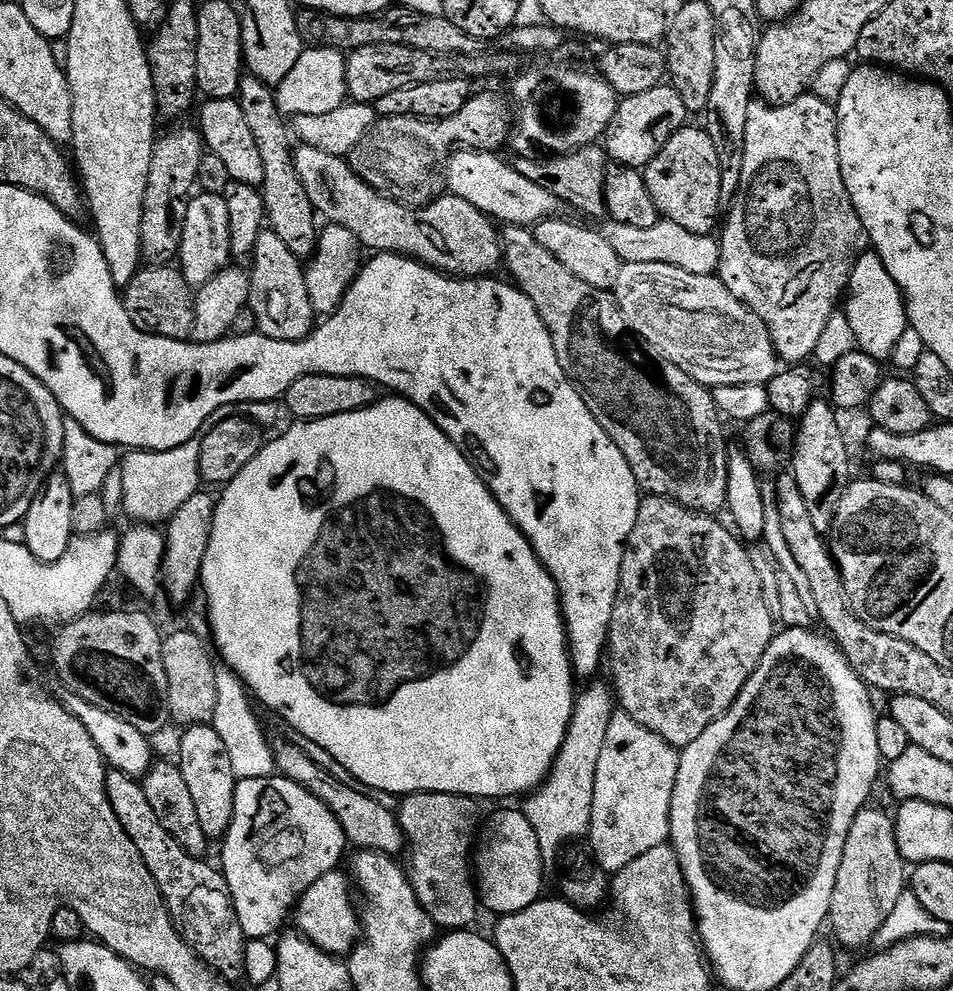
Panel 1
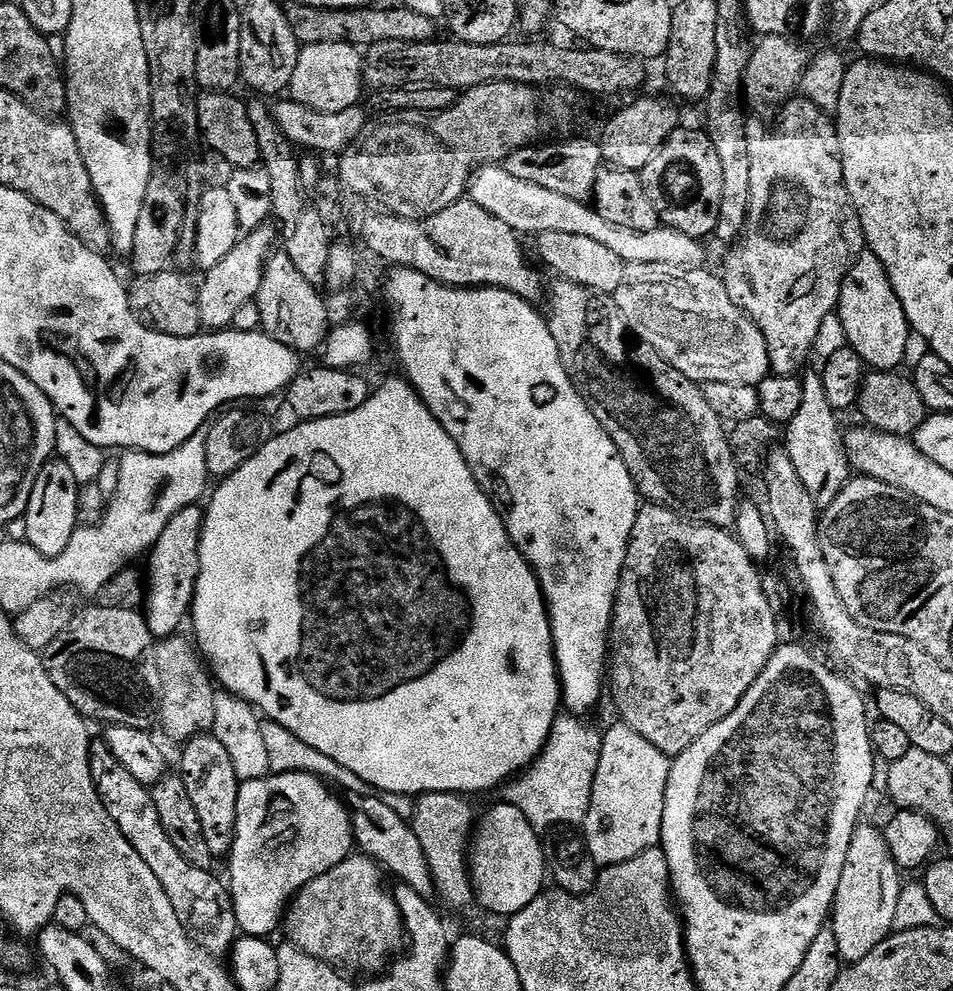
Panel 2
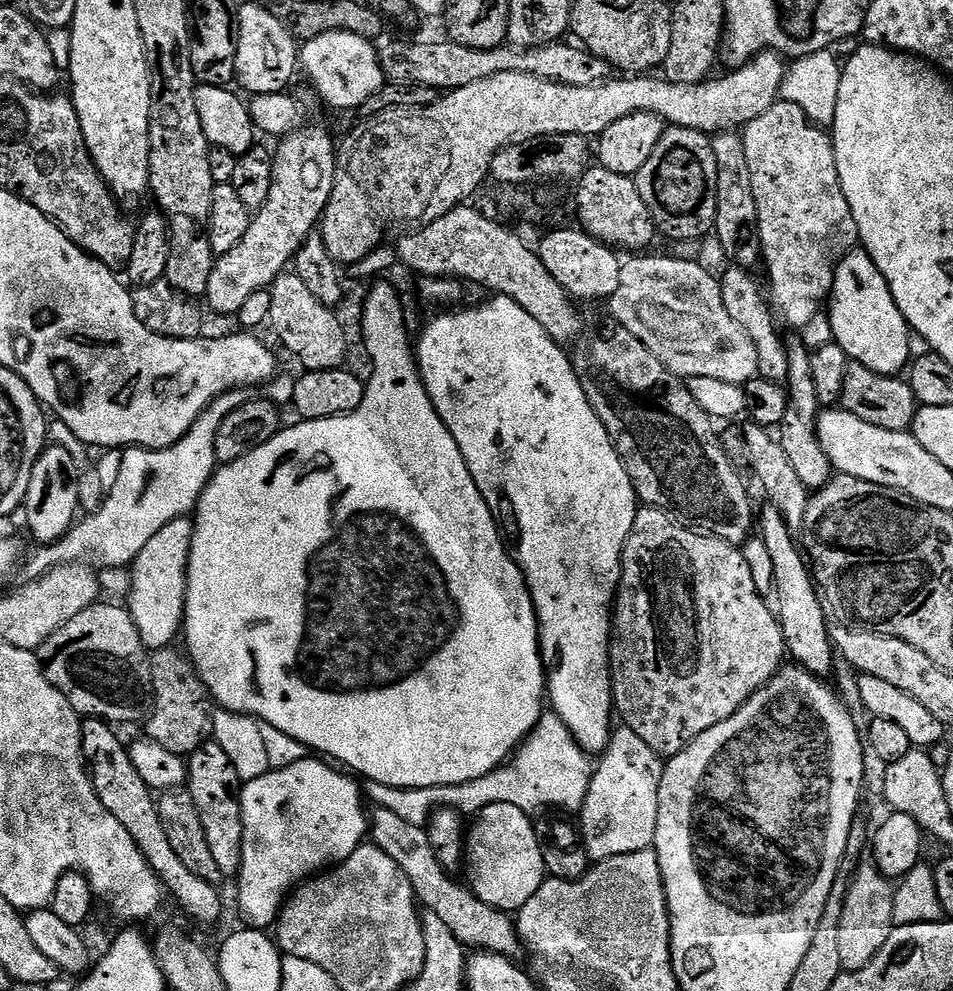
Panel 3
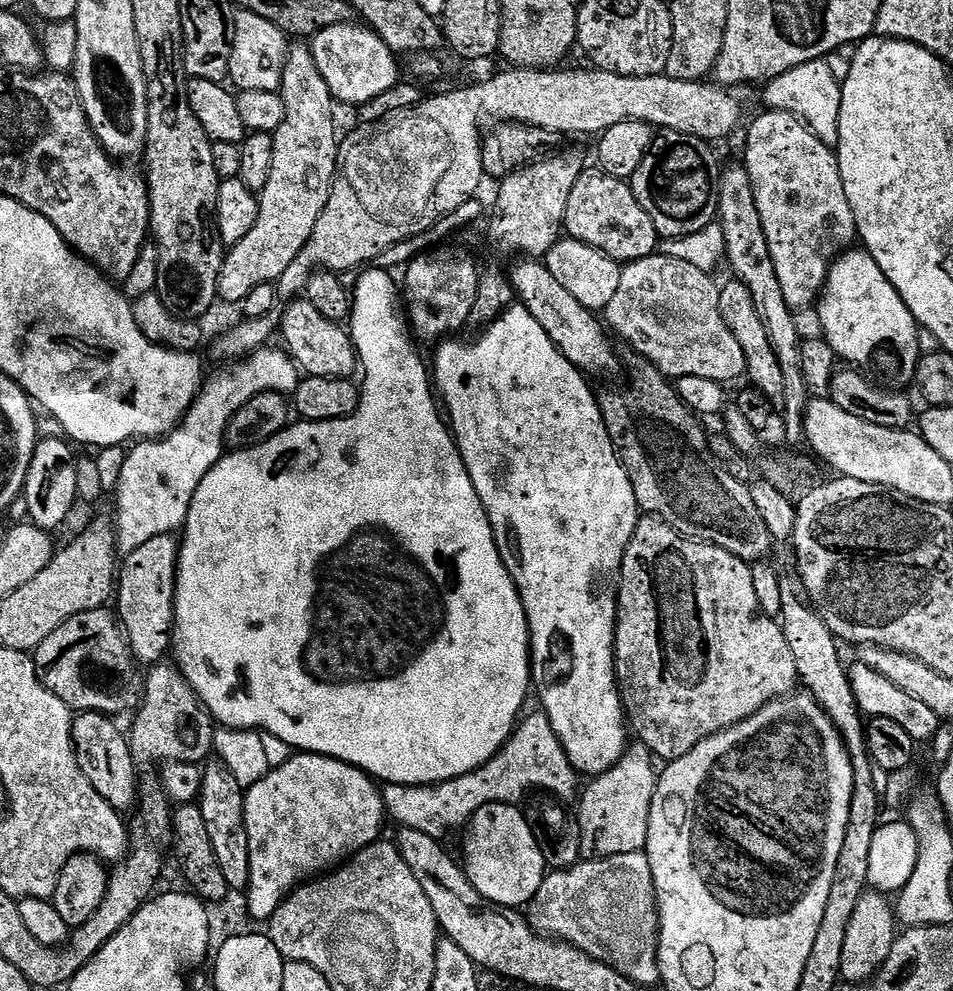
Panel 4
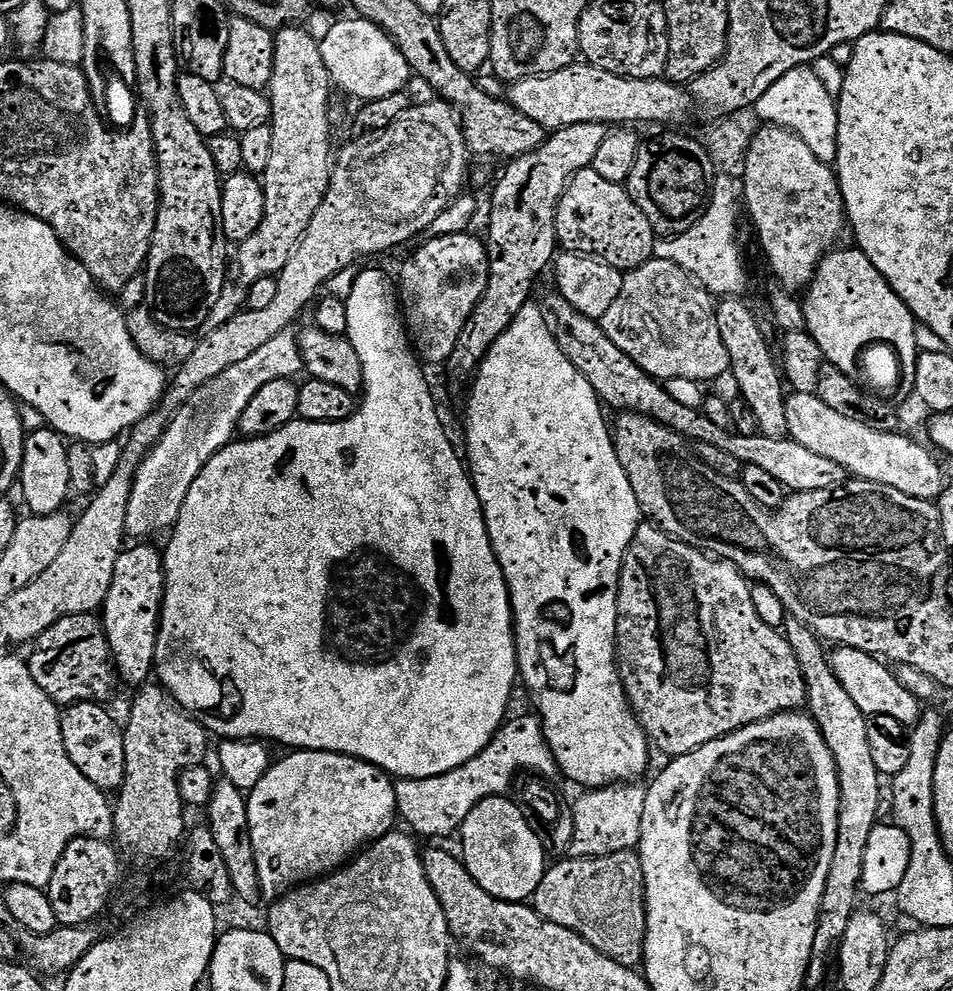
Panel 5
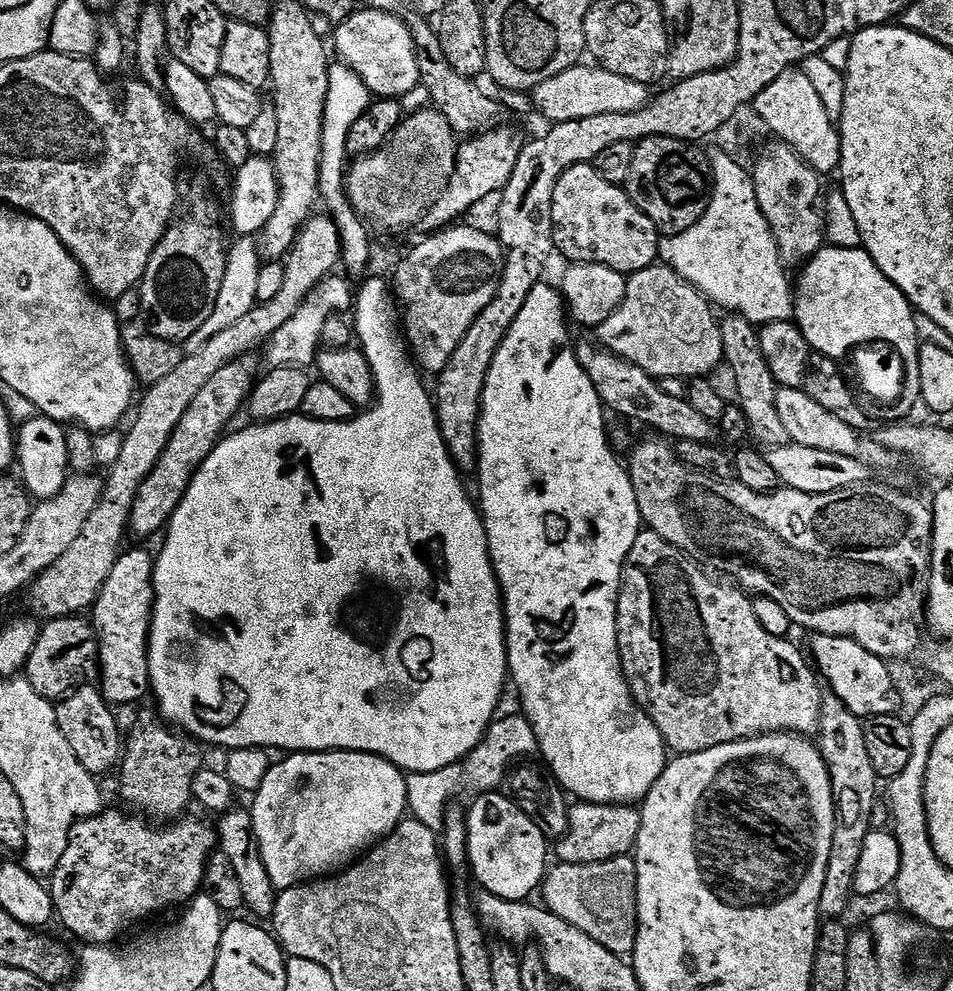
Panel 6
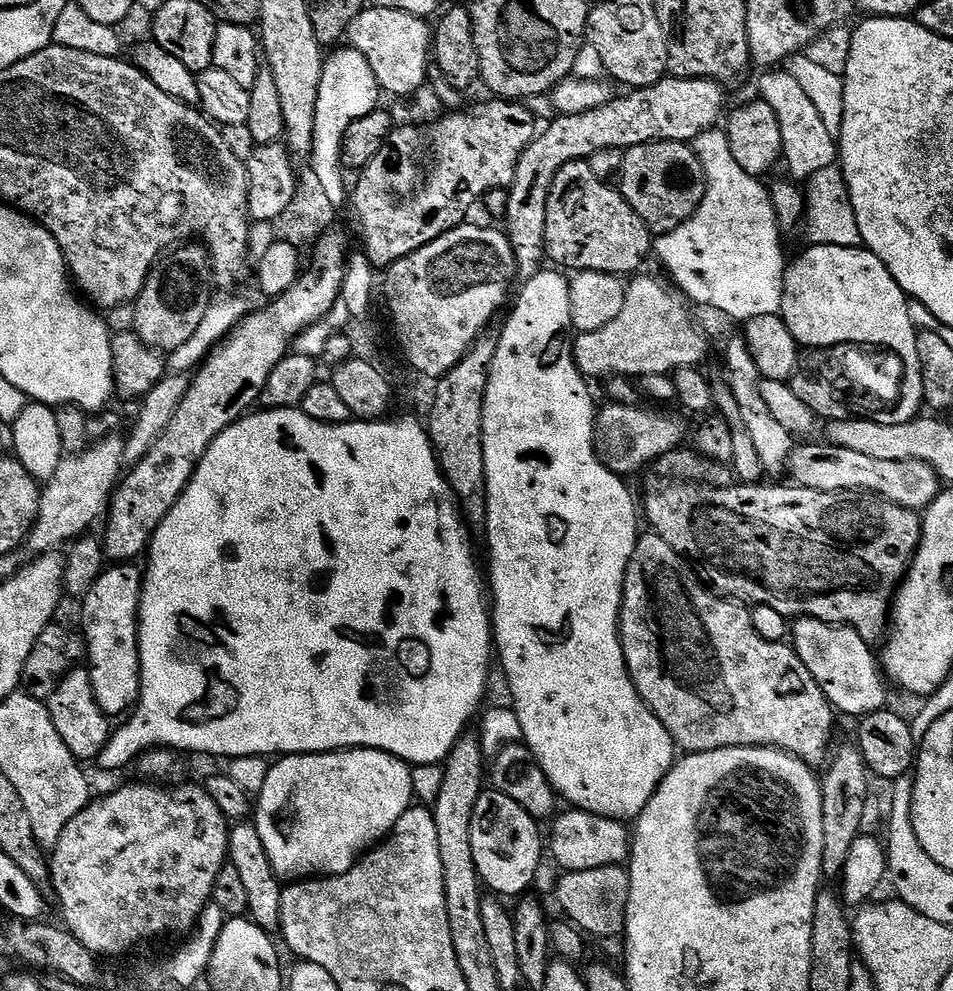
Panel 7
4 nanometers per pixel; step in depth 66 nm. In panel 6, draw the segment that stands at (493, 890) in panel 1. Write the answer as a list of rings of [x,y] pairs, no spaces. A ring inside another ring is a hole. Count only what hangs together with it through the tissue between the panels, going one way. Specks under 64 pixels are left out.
[[[503,791],[482,792],[475,797],[472,809],[467,809],[468,818],[468,863],[471,875],[476,876],[479,887],[485,892],[494,894],[503,900],[527,901],[532,891],[543,885],[546,869],[549,867],[550,841],[542,834],[538,826],[512,800],[512,797]]]

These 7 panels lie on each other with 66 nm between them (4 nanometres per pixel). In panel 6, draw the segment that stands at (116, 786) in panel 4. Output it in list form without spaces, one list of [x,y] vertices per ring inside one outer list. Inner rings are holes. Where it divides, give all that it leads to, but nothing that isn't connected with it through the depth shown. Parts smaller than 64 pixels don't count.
[[[96,686],[77,688],[56,704],[58,730],[66,734],[66,742],[70,742],[70,750],[74,750],[78,762],[82,762],[82,766],[86,766],[86,770],[96,778],[111,768],[113,771],[122,759],[120,724],[112,712],[115,712],[113,705],[104,699],[103,692]]]

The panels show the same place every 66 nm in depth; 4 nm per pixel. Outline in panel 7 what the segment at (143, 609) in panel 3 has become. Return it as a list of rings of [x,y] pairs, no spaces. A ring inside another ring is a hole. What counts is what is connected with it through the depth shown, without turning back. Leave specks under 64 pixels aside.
[[[116,562],[105,567],[82,596],[86,667],[94,686],[94,698],[109,718],[131,713],[140,702],[140,595],[144,592],[144,572],[136,569],[136,566],[132,562]]]

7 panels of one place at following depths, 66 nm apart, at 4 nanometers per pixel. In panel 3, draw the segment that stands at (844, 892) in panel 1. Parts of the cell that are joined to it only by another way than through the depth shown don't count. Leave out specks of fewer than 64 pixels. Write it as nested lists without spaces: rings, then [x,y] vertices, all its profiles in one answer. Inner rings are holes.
[[[864,862],[859,865],[848,888],[842,912],[842,926],[838,926],[840,961],[845,972],[870,966],[870,962],[874,962],[874,954],[878,954],[878,950],[886,946],[886,938],[890,938],[894,927],[895,897],[893,881],[885,876],[875,863]]]

